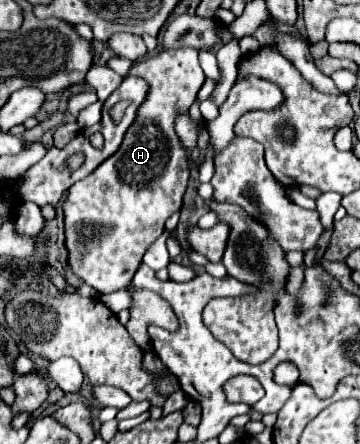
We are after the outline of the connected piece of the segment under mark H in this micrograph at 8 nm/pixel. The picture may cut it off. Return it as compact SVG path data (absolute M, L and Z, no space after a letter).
M166 50L156 56L150 56L148 60L140 60L132 66L130 70L132 76L138 76L148 82L148 94L142 106L136 112L136 120L130 124L124 142L120 144L118 152L112 154L106 162L102 162L94 174L88 178L76 182L62 204L64 210L64 246L68 252L68 266L70 270L90 284L94 290L100 294L110 294L116 290L128 290L132 298L130 306L130 320L126 324L128 334L132 340L142 348L148 350L148 334L146 328L150 324L160 326L164 330L178 330L178 318L172 310L170 304L166 304L164 298L158 298L156 292L150 290L138 290L132 286L132 278L138 272L142 264L142 256L148 250L152 242L156 242L164 234L164 222L180 212L186 202L186 184L188 184L188 160L186 160L186 150L182 148L176 132L174 132L174 116L176 110L190 108L192 102L196 100L198 90L202 88L206 76L198 64L198 52L196 50Z

